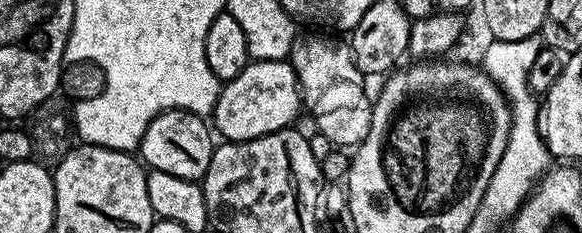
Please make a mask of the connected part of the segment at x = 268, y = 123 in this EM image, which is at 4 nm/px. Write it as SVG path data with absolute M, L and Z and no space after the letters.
M252 60L243 68L241 75L220 88L213 114L213 129L218 136L220 133L220 138L228 141L248 141L294 126L300 117L299 80L290 60Z

